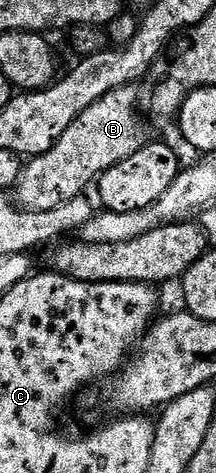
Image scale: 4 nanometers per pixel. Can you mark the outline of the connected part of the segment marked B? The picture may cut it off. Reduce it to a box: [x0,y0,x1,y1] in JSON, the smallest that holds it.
[16,86,148,210]

